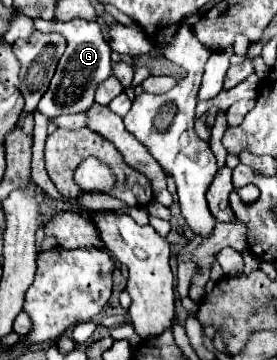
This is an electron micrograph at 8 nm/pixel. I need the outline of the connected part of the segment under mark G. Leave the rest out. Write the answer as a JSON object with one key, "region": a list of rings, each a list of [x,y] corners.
{"region":[[[41,18],[33,20],[35,28],[42,33],[57,32],[67,39],[67,51],[59,59],[57,71],[51,79],[51,85],[43,99],[39,101],[39,111],[43,115],[57,117],[65,113],[85,113],[93,105],[93,95],[97,83],[111,75],[111,49],[103,39],[101,25],[97,21],[87,19],[71,19],[67,23],[46,21]]]}

